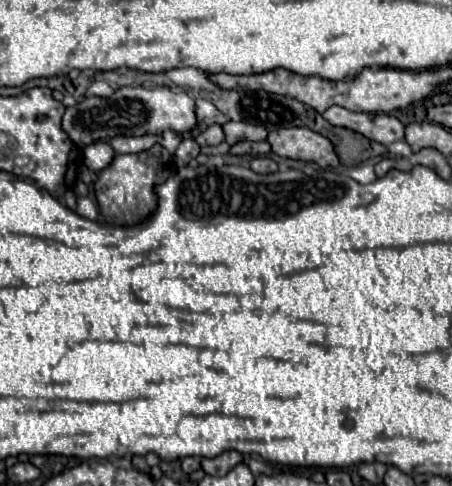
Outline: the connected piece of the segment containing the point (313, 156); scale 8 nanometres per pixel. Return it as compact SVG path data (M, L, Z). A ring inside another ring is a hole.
M278 128L268 132L266 140L270 142L272 152L284 158L316 162L322 168L340 164L332 142L310 128Z

